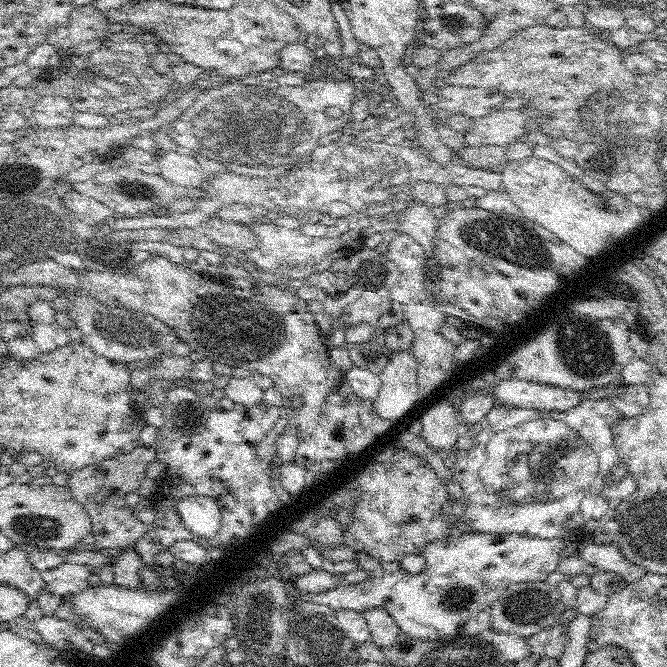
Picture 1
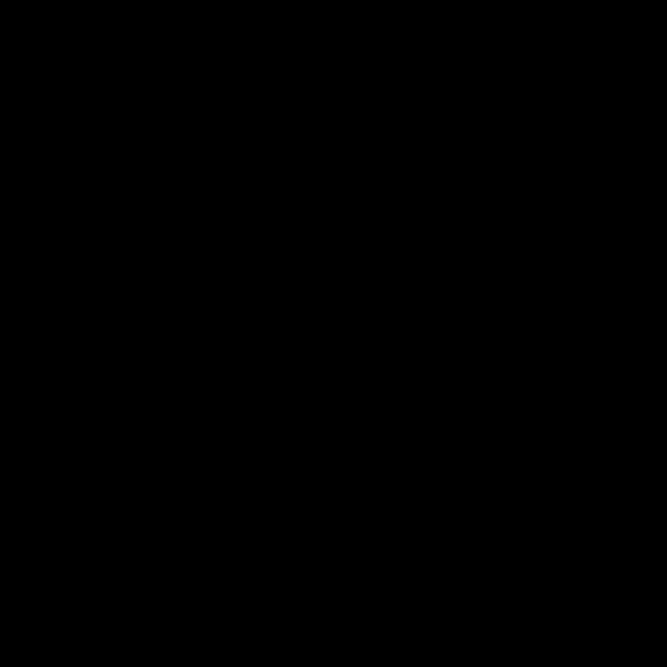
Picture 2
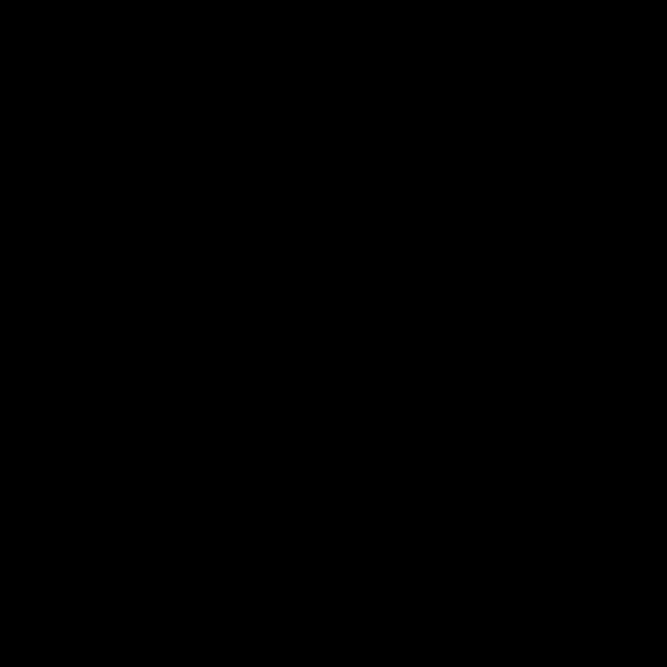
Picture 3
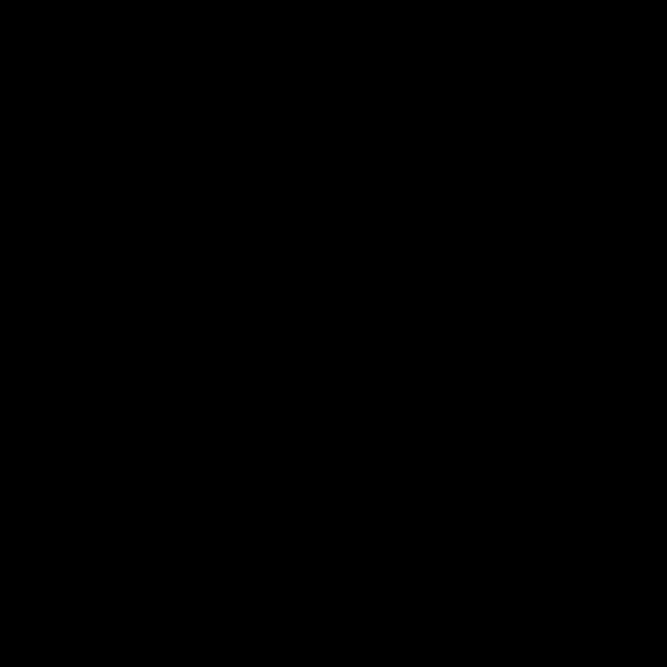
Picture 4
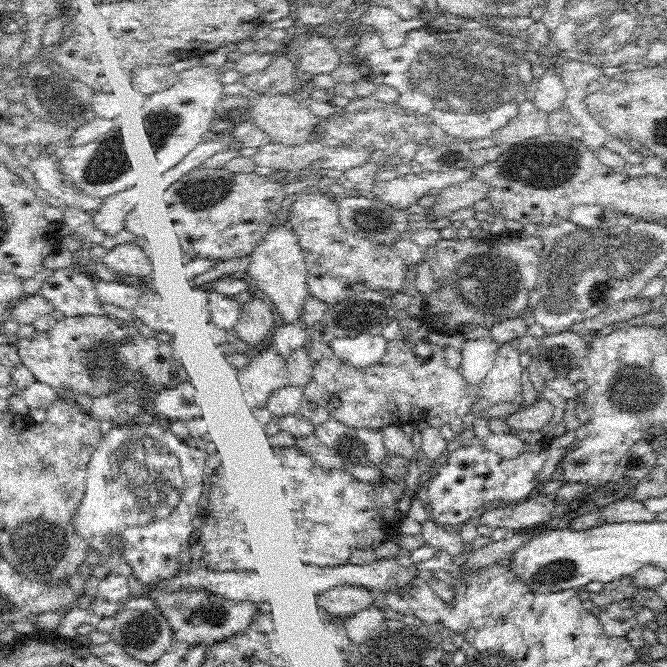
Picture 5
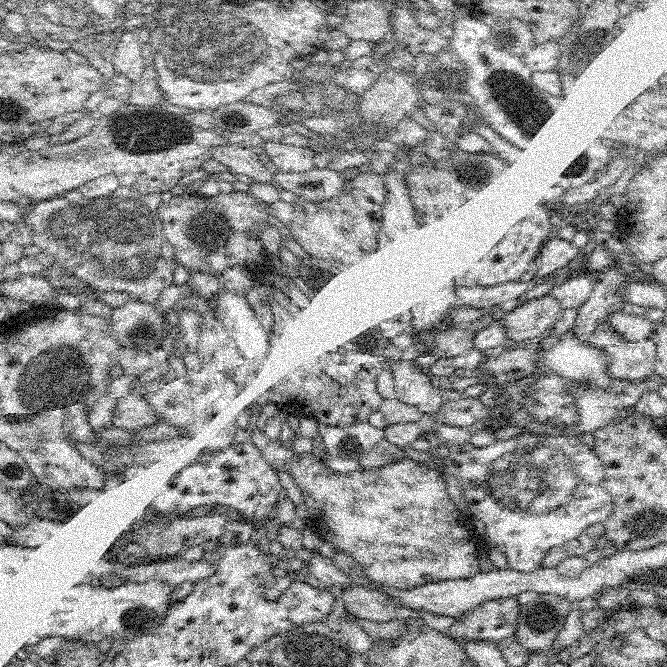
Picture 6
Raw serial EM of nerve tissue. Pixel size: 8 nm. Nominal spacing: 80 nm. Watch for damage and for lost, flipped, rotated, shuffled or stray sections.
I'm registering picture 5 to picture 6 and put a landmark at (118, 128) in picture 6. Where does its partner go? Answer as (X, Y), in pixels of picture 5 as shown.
(569, 159)

